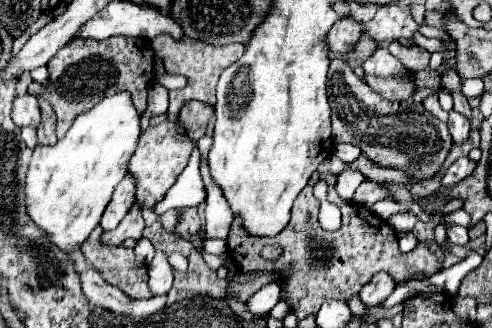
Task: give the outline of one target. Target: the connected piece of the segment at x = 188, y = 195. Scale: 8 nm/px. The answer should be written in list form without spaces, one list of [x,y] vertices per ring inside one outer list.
[[[196,147],[187,168],[181,172],[177,182],[169,188],[165,198],[157,202],[155,212],[163,214],[169,208],[191,208],[203,204],[203,180],[200,174],[200,152]]]

